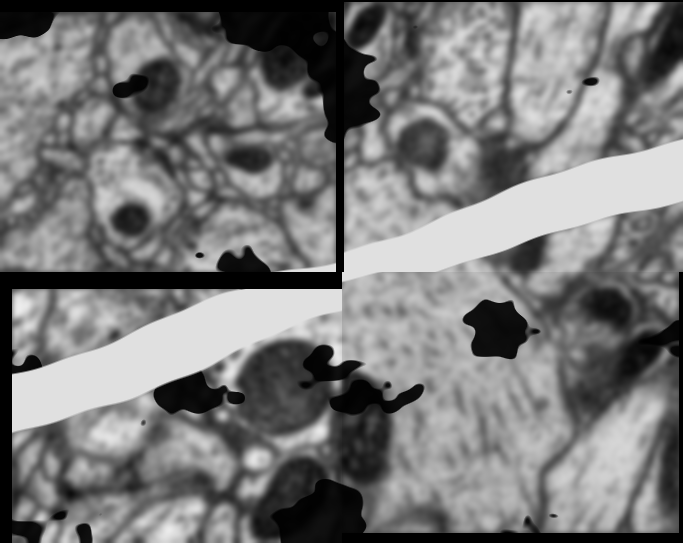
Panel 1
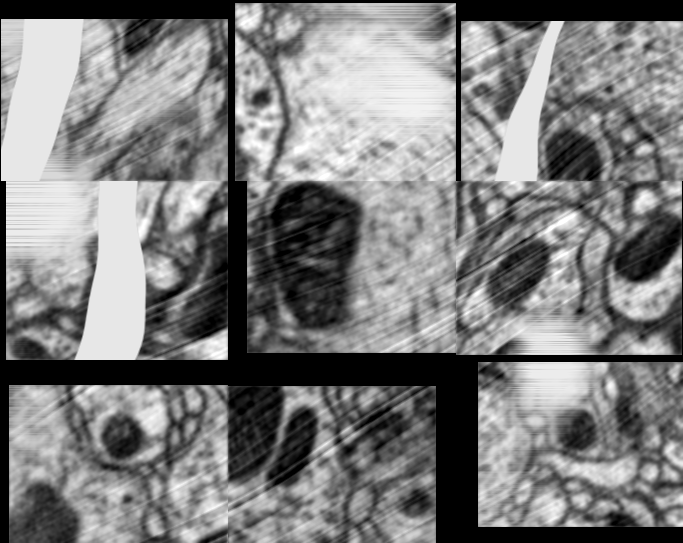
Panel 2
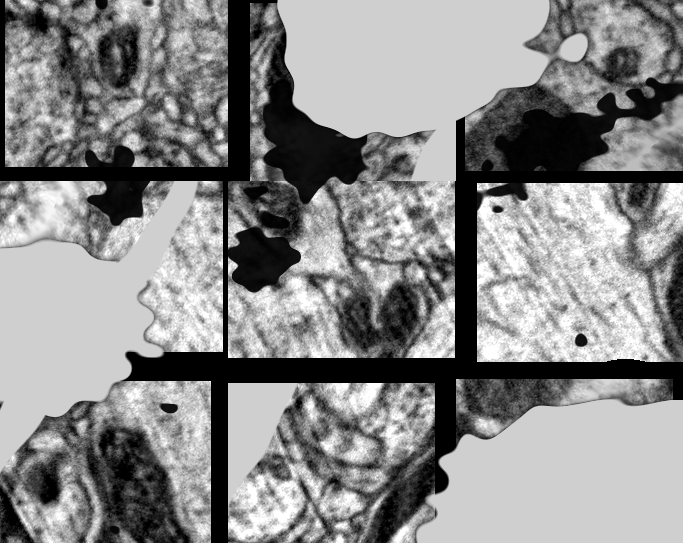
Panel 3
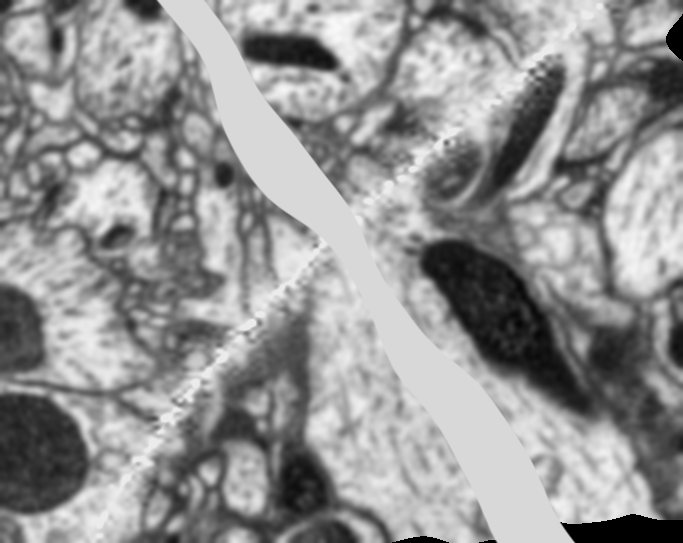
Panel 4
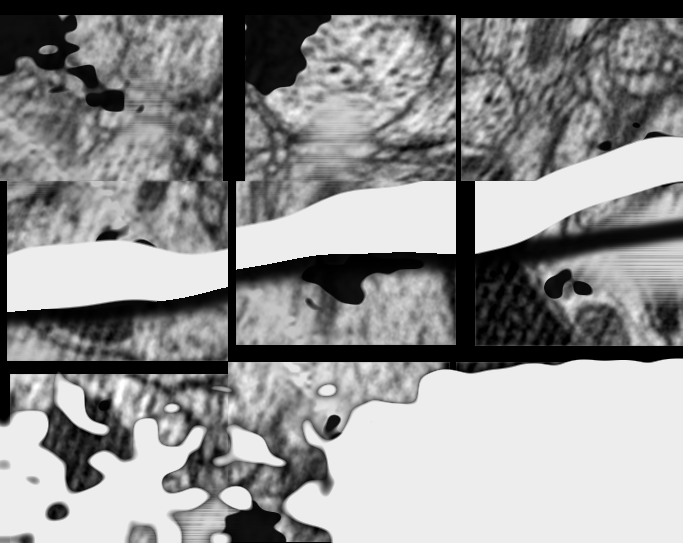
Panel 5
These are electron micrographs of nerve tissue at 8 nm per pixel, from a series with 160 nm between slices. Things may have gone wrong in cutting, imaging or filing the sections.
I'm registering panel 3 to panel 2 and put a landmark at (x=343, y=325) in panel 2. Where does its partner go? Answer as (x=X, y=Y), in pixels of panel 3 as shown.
(x=169, y=542)

